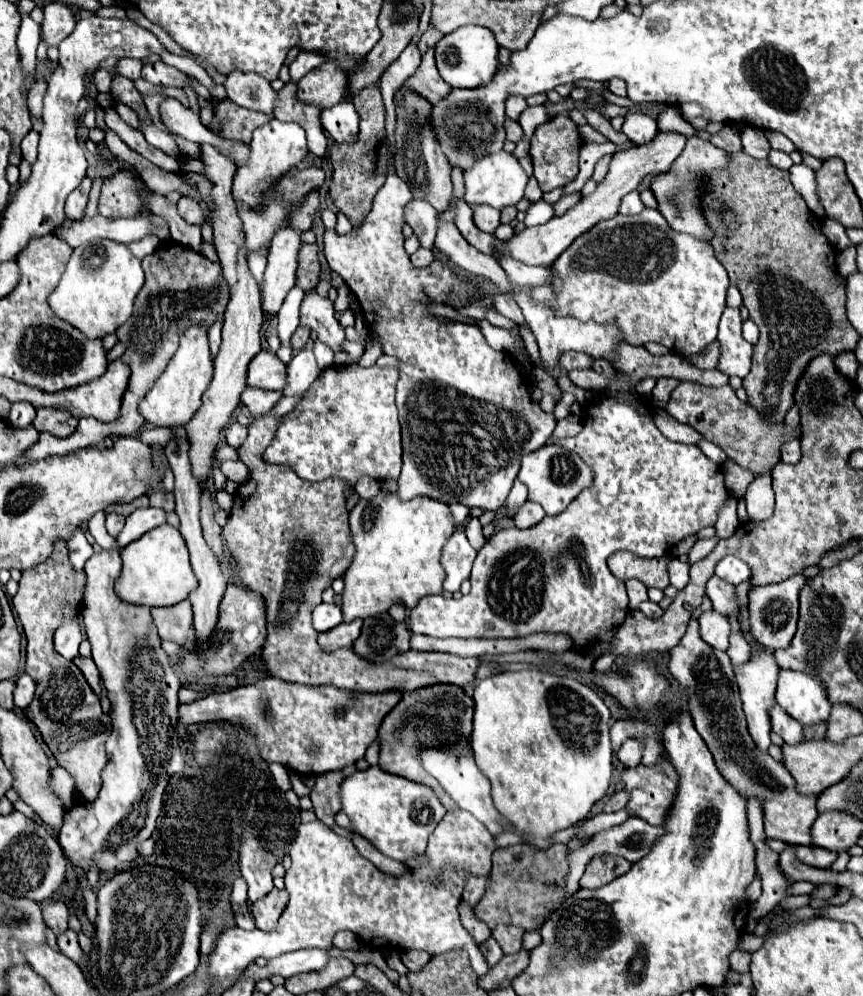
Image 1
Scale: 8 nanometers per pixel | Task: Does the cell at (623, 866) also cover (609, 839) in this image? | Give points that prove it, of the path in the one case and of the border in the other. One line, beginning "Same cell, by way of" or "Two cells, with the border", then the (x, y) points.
Two cells, with the border (582, 888), (579, 881), (584, 875), (591, 859), (597, 855), (611, 854), (623, 856), (632, 864)

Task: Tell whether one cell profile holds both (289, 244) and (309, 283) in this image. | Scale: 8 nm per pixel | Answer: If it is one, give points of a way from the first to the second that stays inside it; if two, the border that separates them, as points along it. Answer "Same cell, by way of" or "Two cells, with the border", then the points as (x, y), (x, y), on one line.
Two cells, with the border (296, 286), (297, 269), (299, 266), (298, 256), (304, 244)

